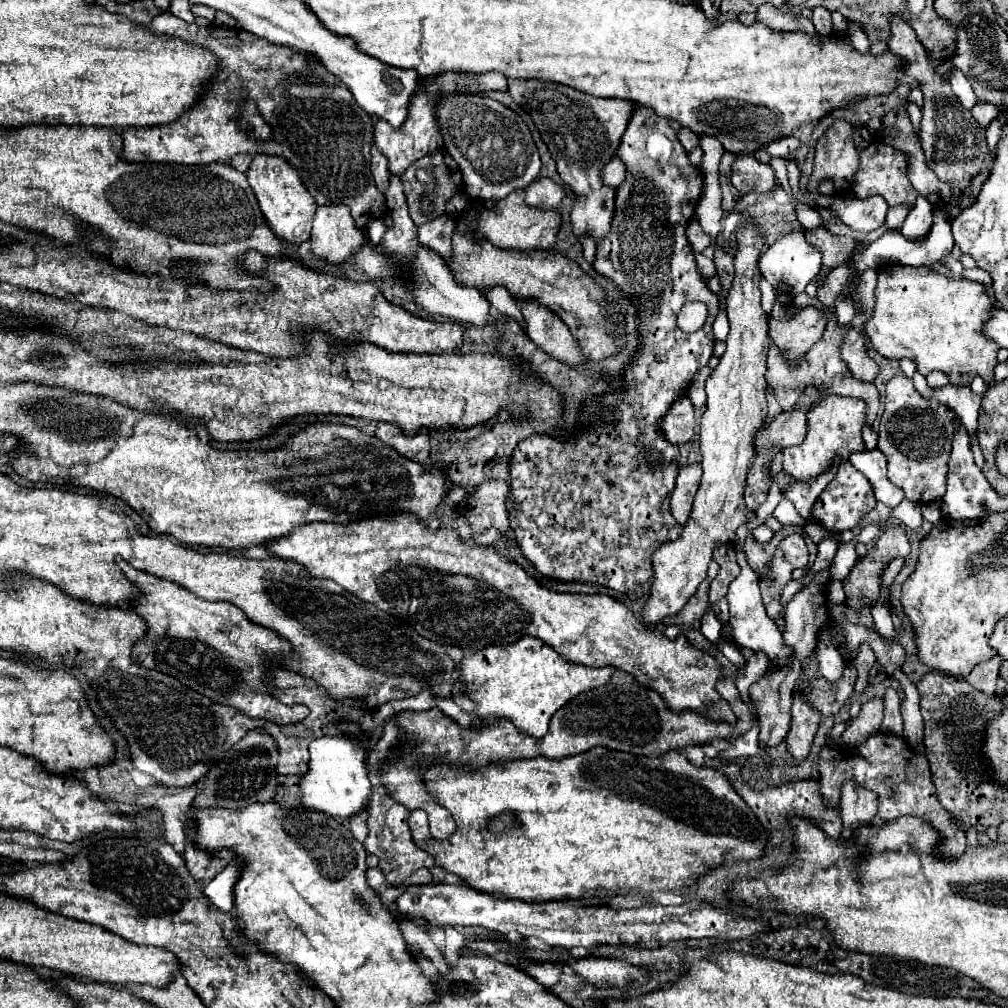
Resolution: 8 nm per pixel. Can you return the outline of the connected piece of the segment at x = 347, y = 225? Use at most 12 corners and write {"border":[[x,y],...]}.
{"border":[[318,206],[312,252],[344,264],[364,246],[350,210]]}

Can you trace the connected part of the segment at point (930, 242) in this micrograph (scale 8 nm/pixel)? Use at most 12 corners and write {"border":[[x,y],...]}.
{"border":[[934,212],[922,240],[884,232],[854,256],[858,272],[878,266],[940,270],[954,248],[950,218]]}

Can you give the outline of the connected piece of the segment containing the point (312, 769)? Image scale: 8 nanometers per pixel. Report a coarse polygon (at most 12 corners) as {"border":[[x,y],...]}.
{"border":[[354,736],[310,744],[296,806],[350,818],[366,808],[366,752]]}

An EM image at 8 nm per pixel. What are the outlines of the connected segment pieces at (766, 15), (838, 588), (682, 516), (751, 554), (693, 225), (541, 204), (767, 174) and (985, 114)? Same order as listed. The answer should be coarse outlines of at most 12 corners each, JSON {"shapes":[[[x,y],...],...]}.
{"shapes":[[[762,4],[756,16],[774,32],[818,36],[810,20]],[[830,580],[826,594],[830,604],[844,602],[842,582]],[[701,464],[680,468],[670,494],[674,518],[688,520],[703,470]],[[784,526],[770,542],[758,544],[752,536],[744,542],[748,564],[758,578],[776,552],[776,546],[794,532]],[[696,216],[686,236],[694,252],[704,252],[712,238],[700,228]],[[550,178],[526,188],[530,208],[554,210],[564,190]],[[738,156],[730,182],[742,194],[776,186],[770,164]],[[974,104],[970,110],[982,128],[996,118],[994,104]]]}

